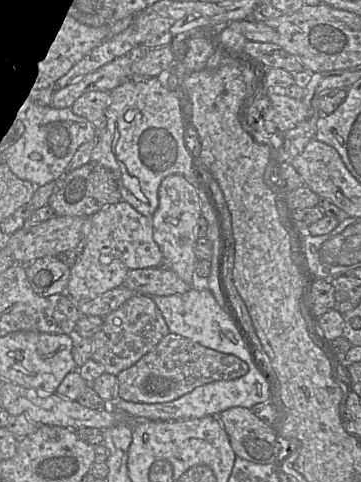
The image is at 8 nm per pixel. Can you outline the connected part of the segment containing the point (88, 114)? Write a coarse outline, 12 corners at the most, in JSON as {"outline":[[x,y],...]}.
{"outline":[[91,91],[70,107],[95,127],[107,126],[110,92]]}

